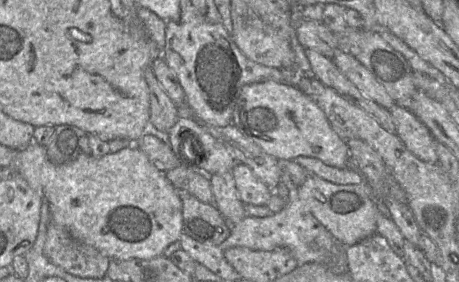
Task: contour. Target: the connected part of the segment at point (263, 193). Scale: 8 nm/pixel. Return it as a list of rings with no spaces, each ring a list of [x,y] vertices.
[[[237,163],[231,173],[235,179],[236,188],[244,204],[266,205],[272,189],[255,176],[252,169],[242,163]]]

